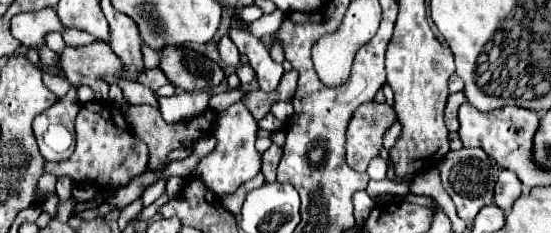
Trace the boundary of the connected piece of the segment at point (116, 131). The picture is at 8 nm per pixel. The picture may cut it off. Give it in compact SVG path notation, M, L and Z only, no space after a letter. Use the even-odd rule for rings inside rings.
M85 104L79 108L75 122L75 132L77 132L77 146L75 152L69 156L69 160L61 162L47 162L45 160L45 172L53 176L69 176L73 182L83 184L83 182L93 182L97 188L107 190L109 186L125 186L133 176L145 172L147 168L147 144L137 140L131 132L129 126L125 124L125 118L105 118L99 112L93 112Z

